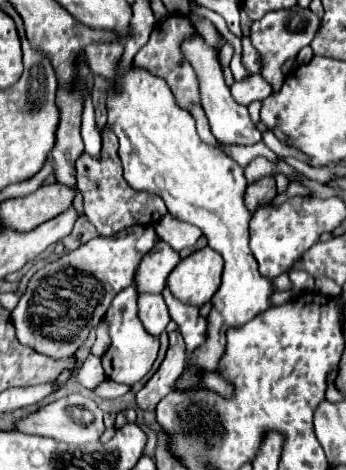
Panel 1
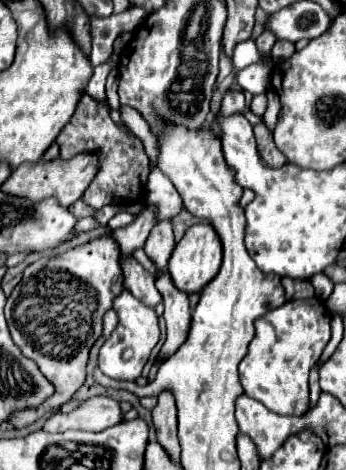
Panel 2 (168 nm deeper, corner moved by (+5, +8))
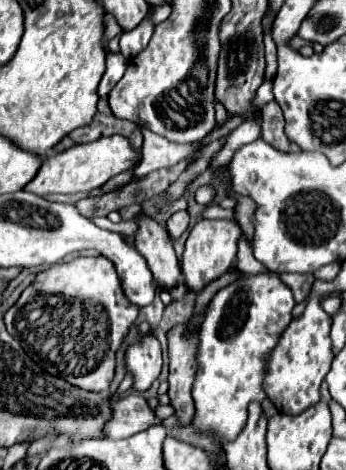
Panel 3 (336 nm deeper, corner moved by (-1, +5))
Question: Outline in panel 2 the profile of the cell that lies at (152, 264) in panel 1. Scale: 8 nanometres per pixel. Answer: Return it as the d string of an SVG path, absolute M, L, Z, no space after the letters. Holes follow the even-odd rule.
M161 220L149 234L147 242L145 242L145 254L155 260L155 264L159 268L165 268L167 266L167 260L173 252L173 246L175 246L175 240L173 240L173 224L171 220Z

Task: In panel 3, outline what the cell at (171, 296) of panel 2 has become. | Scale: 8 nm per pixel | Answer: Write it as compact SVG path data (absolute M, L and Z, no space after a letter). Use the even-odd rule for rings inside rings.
M143 223L143 231L135 235L135 247L147 259L159 289L171 291L179 285L179 279L183 279L179 259L161 223Z

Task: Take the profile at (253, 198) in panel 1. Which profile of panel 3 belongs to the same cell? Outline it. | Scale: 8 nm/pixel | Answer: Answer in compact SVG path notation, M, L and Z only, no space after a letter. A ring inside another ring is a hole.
M269 101L267 105L261 107L261 113L263 113L263 133L261 133L261 137L271 147L275 147L277 151L283 151L283 153L299 153L301 149L295 147L295 143L291 143L285 137L285 133L283 133L285 119L283 119L283 111L281 111L279 103L277 101Z

